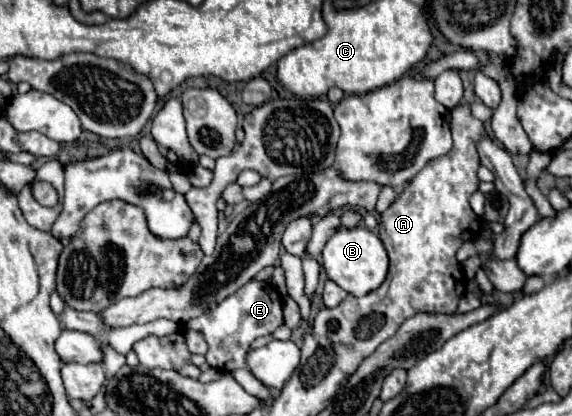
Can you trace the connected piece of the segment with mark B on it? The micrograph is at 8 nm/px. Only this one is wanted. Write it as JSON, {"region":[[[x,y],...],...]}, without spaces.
{"region":[[[340,228],[324,246],[322,266],[328,278],[334,280],[348,294],[364,296],[384,282],[388,272],[388,254],[382,246],[382,240],[374,232],[366,228]]]}

